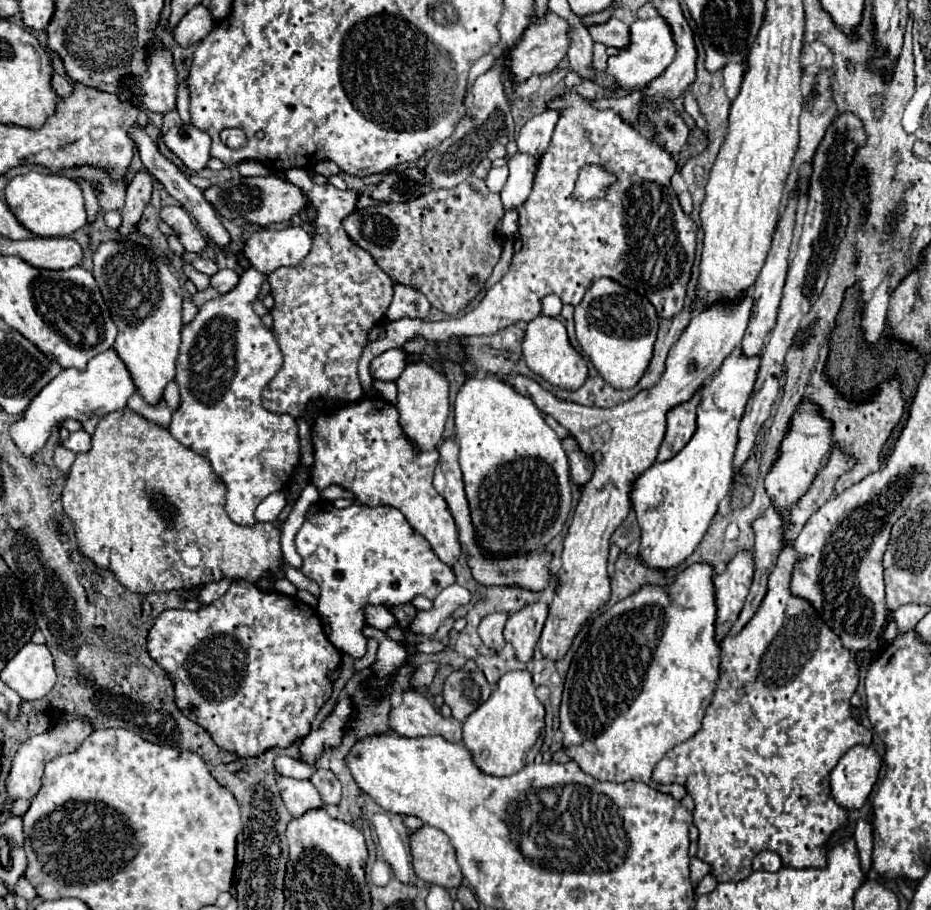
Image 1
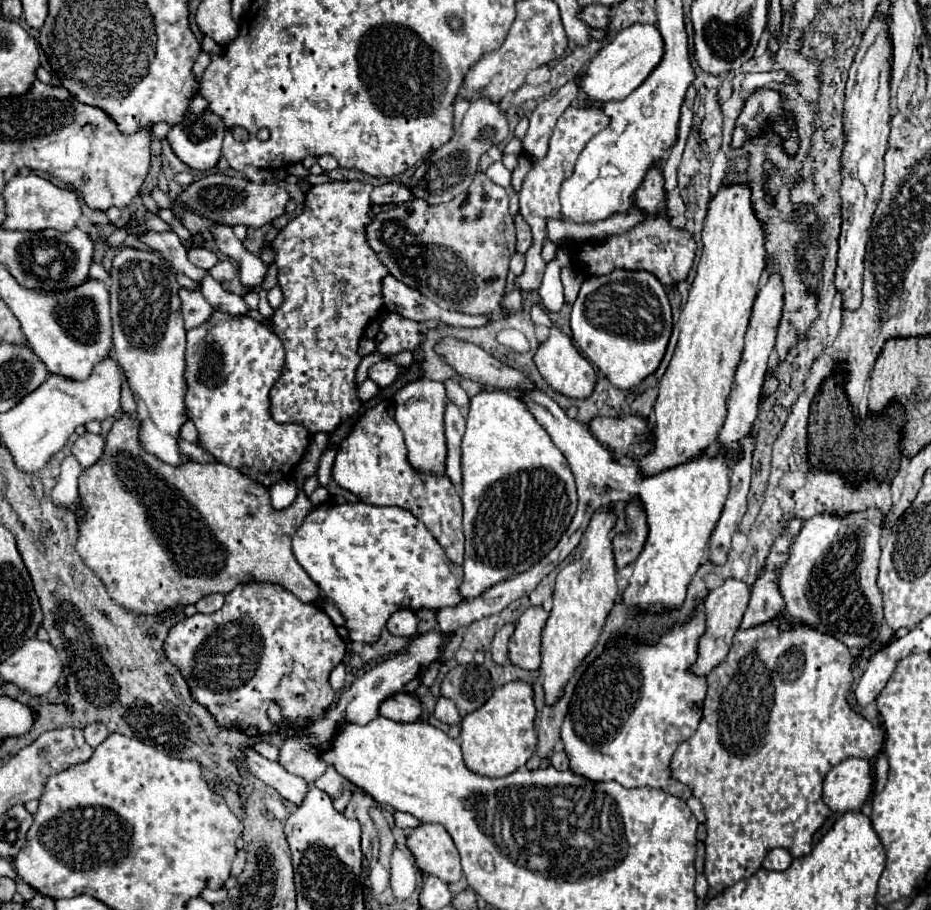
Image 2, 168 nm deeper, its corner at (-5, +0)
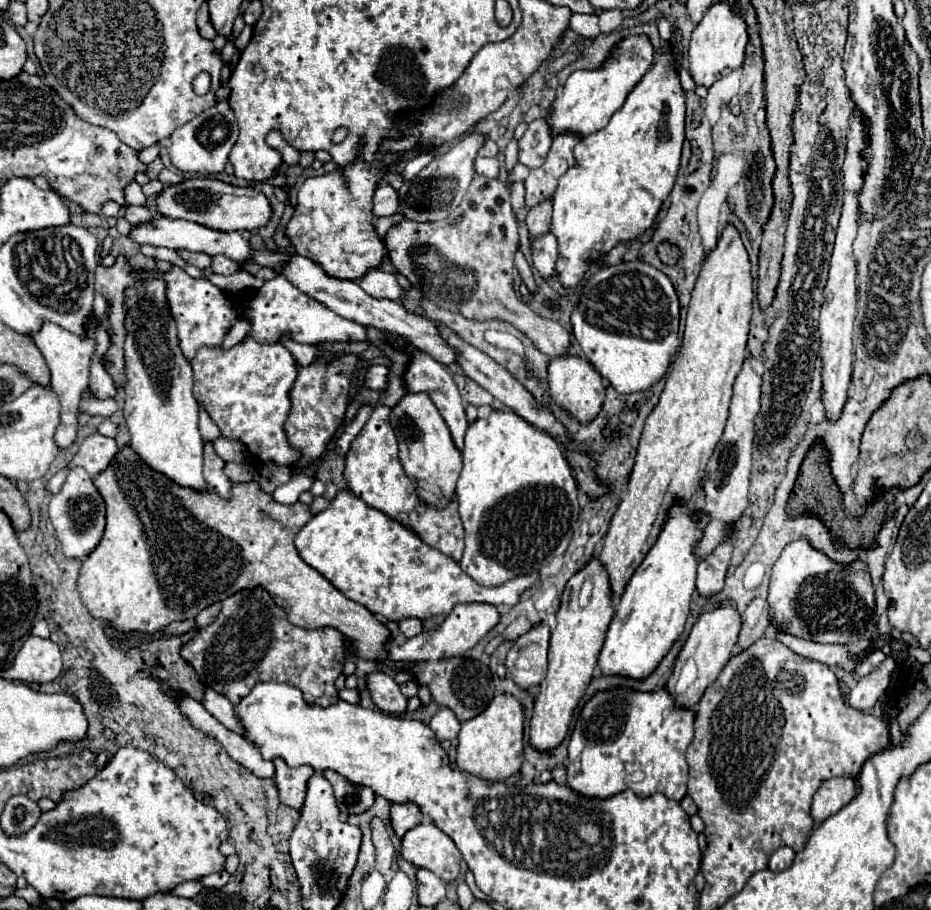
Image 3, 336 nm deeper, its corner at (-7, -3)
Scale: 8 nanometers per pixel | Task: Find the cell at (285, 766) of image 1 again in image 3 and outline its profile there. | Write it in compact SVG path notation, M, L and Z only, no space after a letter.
M207 688L207 690L205 690L203 706L205 706L205 710L207 710L211 716L215 716L225 728L229 728L229 730L233 730L233 732L237 732L237 734L243 736L243 726L239 726L239 718L235 718L233 704L231 704L225 696L221 696L221 694L217 694L215 690L209 690L209 688Z

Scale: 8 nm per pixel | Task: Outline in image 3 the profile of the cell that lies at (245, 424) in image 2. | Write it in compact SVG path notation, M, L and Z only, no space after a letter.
M245 336L233 348L203 346L191 360L195 378L195 400L205 408L209 418L219 426L221 436L241 442L251 454L251 466L263 468L265 462L293 466L301 458L301 450L287 442L283 424L289 412L289 390L297 376L295 358L287 348L277 344L261 344Z

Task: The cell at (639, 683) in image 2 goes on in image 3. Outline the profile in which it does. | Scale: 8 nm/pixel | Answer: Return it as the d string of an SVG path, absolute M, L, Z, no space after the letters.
M627 686L613 690L601 690L579 712L575 728L569 740L569 762L567 762L567 786L583 796L609 798L627 788L637 796L651 796L655 792L665 794L673 800L687 796L687 762L685 750L695 736L695 712L675 704L675 698L661 688L657 692L639 692Z

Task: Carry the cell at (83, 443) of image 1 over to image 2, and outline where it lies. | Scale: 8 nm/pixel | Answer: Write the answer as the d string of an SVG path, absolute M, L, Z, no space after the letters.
M83 433L73 445L73 453L75 453L75 459L79 461L79 465L83 469L87 469L87 467L91 467L93 463L99 461L103 447L105 447L105 439L101 435Z

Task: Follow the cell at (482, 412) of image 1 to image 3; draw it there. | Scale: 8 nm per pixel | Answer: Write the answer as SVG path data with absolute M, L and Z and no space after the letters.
M493 410L487 418L477 418L465 434L463 470L457 482L459 516L465 526L465 552L461 570L481 586L501 586L511 578L535 574L555 556L563 554L579 520L579 488L559 444L513 410Z

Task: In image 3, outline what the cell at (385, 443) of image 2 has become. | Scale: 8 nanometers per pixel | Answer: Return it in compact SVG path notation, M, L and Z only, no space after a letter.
M377 404L361 434L351 442L343 470L345 482L357 498L389 514L393 520L411 528L425 544L441 550L445 556L451 556L459 562L463 556L463 524L457 514L457 496L453 496L445 508L429 506L417 496L413 482L405 476L405 470L399 462L399 442L391 428L389 414L389 406Z

